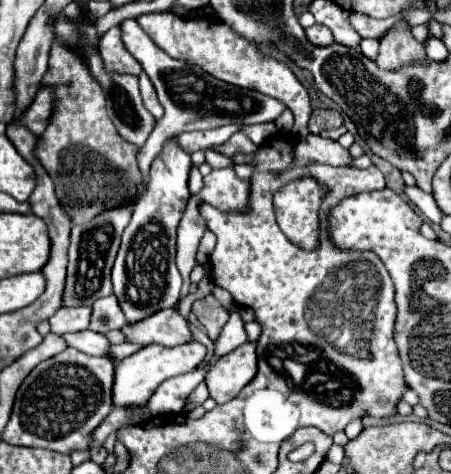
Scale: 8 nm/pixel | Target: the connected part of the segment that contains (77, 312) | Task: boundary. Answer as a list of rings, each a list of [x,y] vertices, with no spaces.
[[[82,305],[82,307],[60,307],[54,317],[50,317],[50,327],[52,333],[62,335],[68,331],[82,331],[88,329],[92,317],[92,307]]]

